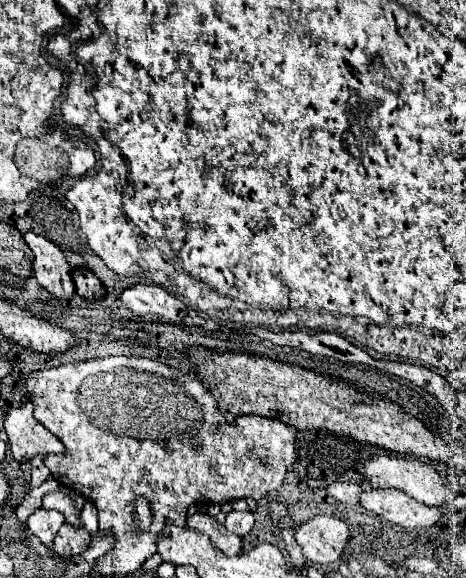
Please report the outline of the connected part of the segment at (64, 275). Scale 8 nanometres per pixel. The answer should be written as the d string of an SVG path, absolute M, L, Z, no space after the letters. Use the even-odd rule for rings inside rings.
M24 233L24 239L34 253L32 269L38 283L54 297L72 299L72 295L76 293L76 287L70 275L70 265L62 249L36 233Z

